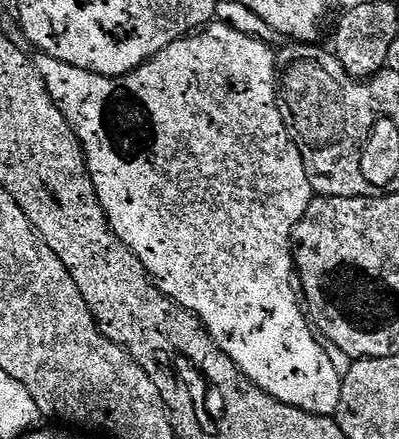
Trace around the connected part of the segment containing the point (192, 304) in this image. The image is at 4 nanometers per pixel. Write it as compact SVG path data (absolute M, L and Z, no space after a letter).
M213 22L196 34L171 42L159 50L153 59L126 76L100 76L44 54L34 55L32 62L49 87L51 98L59 106L63 118L67 118L71 130L85 149L85 161L89 164L97 201L107 214L110 228L137 255L139 262L143 262L149 275L159 285L161 293L169 296L181 308L192 312L209 329L209 336L223 350L223 354L227 354L227 358L231 358L231 362L235 362L235 366L239 366L239 370L243 370L245 377L255 386L287 406L307 410L316 416L336 417L341 408L343 377L335 370L335 366L331 366L331 358L327 358L325 353L325 344L315 335L295 291L293 231L315 193L307 178L303 158L277 105L277 57L274 49L247 34L239 34L239 30L231 30L231 26Z

